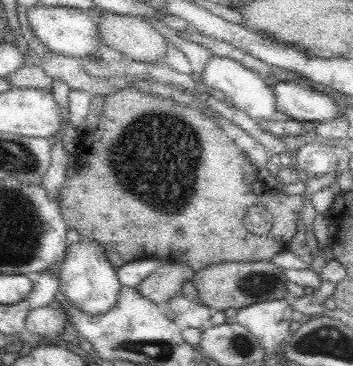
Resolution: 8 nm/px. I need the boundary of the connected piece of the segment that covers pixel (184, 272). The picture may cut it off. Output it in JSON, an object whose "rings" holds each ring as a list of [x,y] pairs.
{"rings":[[[165,263],[161,268],[144,276],[134,289],[139,296],[150,300],[153,304],[169,303],[171,298],[181,293],[182,282],[192,280],[193,273],[194,270],[185,263]]]}

